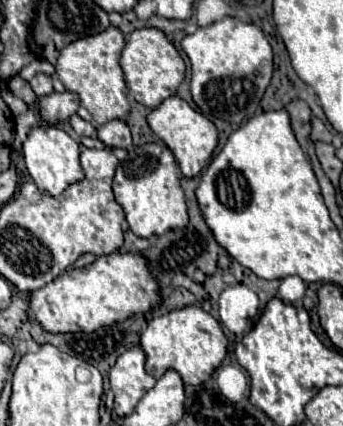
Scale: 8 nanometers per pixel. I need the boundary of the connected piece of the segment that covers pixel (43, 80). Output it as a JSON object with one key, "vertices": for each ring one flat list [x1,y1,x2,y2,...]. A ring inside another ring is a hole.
{"vertices":[[37,73,37,75,31,79,31,85,33,85,33,91,35,91,37,97,45,97,45,95,53,93,53,85,51,85,51,77,49,77,49,75]]}

